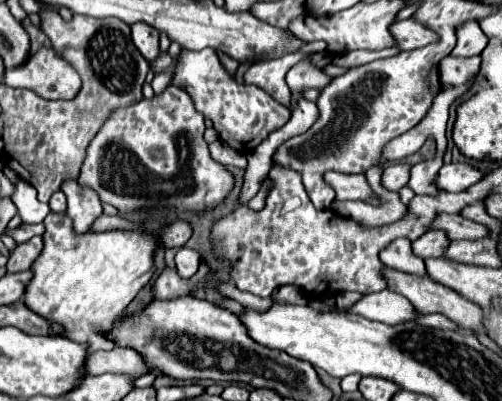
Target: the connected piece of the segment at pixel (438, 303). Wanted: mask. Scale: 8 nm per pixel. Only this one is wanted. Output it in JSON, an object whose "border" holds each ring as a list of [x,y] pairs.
{"border":[[[383,267],[383,279],[387,279],[387,289],[389,291],[395,291],[395,293],[401,293],[403,297],[407,297],[419,313],[423,313],[423,315],[443,313],[451,321],[455,321],[463,331],[485,333],[485,329],[483,329],[483,309],[479,305],[475,305],[473,301],[465,299],[463,295],[459,295],[457,291],[447,289],[445,285],[429,279],[427,275],[419,277],[419,275],[411,275],[411,273],[401,273],[401,271],[391,269],[391,267]]]}

